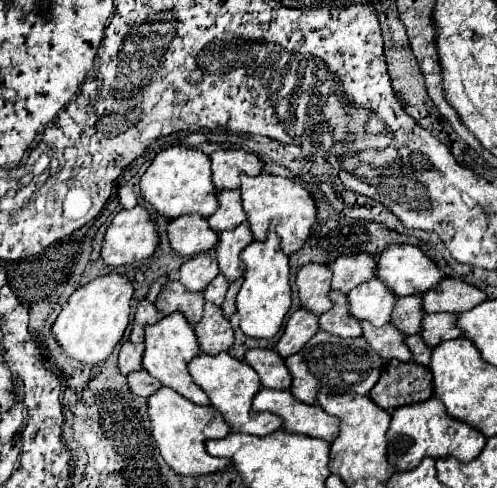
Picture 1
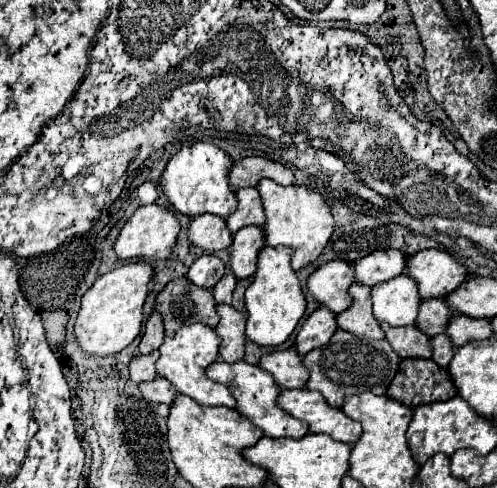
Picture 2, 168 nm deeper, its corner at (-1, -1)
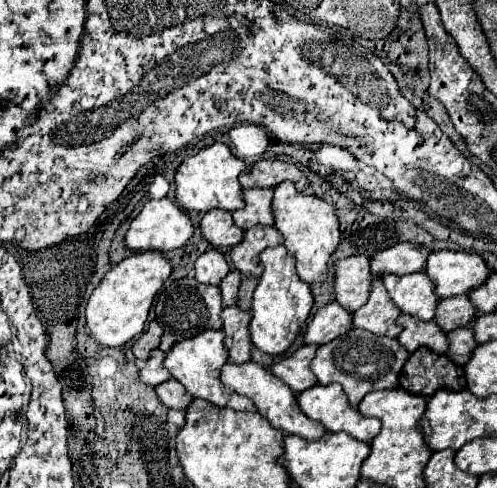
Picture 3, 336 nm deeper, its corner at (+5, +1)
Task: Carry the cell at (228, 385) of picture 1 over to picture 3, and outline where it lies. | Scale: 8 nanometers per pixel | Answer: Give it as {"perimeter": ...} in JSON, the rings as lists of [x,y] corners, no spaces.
{"perimeter":[[[246,361],[246,363],[226,363],[220,371],[220,381],[224,387],[234,389],[240,395],[246,395],[254,401],[258,413],[268,419],[268,423],[274,429],[280,429],[288,435],[298,435],[302,439],[318,439],[322,437],[322,433],[326,429],[322,429],[322,425],[318,425],[316,421],[310,421],[306,415],[298,413],[298,409],[294,409],[294,393],[288,385],[284,385],[278,377],[274,377],[266,367],[254,363],[254,361]]]}

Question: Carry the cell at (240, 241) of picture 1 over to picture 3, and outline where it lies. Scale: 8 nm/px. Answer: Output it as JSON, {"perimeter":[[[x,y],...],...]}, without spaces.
{"perimeter":[[[258,225],[254,229],[244,231],[244,239],[232,247],[230,259],[234,267],[248,277],[260,277],[262,275],[262,265],[260,265],[260,251],[266,247],[274,247],[282,243],[282,235],[268,225]]]}

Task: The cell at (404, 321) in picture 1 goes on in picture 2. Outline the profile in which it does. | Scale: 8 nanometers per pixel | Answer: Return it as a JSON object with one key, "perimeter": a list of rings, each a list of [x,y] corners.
{"perimeter":[[[426,299],[420,305],[416,327],[420,327],[420,331],[426,335],[438,335],[444,333],[444,327],[448,327],[448,319],[452,319],[452,315],[454,313],[448,307],[446,299]]]}

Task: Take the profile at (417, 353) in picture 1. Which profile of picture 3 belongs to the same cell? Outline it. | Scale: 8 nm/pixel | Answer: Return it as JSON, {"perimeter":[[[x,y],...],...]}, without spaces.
{"perimeter":[[[468,327],[454,329],[454,331],[448,333],[448,351],[446,351],[446,355],[450,359],[454,359],[456,365],[464,365],[470,357],[470,349],[474,349],[474,345],[476,345],[476,341],[470,335]]]}

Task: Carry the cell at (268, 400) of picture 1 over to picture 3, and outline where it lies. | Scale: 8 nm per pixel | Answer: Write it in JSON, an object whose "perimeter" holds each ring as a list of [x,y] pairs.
{"perimeter":[[[338,383],[330,385],[314,385],[314,389],[306,389],[296,395],[298,409],[322,423],[326,431],[344,431],[358,441],[370,443],[372,437],[380,429],[380,421],[372,417],[362,417],[354,407],[348,405],[346,395]]]}

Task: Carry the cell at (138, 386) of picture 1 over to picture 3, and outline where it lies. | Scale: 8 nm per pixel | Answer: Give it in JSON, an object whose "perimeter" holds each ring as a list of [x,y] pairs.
{"perimeter":[[[170,379],[166,383],[160,383],[154,387],[158,399],[168,407],[168,409],[184,409],[192,397],[186,393],[186,389],[182,387],[182,383],[178,383],[176,379]]]}

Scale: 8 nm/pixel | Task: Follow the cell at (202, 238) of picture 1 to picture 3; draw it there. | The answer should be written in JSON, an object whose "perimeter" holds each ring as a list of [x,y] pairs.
{"perimeter":[[[222,209],[208,211],[200,221],[200,231],[202,231],[202,237],[216,247],[238,245],[238,241],[242,241],[242,235],[244,235],[242,229],[238,235],[238,227],[232,221],[232,213]]]}

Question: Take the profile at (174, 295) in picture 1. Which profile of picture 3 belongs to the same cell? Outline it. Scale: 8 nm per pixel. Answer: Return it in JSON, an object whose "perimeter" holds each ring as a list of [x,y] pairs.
{"perimeter":[[[192,275],[164,285],[156,301],[156,319],[164,329],[162,339],[160,339],[160,349],[166,353],[166,349],[170,349],[174,341],[194,337],[202,333],[202,329],[222,329],[220,311],[222,311],[222,299],[220,299],[218,287],[200,285],[194,281]]]}

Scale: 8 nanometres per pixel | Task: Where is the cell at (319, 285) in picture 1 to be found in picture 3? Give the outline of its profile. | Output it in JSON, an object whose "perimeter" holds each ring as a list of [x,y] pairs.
{"perimeter":[[[348,257],[334,263],[334,299],[348,311],[362,307],[368,301],[372,281],[368,257]]]}

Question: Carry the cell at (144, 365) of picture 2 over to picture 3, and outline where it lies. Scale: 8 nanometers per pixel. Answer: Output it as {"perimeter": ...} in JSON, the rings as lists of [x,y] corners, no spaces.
{"perimeter":[[[160,349],[150,351],[148,361],[140,369],[140,381],[148,383],[148,385],[158,385],[158,383],[164,383],[170,379],[170,373],[162,365],[162,357],[164,357],[164,353]]]}

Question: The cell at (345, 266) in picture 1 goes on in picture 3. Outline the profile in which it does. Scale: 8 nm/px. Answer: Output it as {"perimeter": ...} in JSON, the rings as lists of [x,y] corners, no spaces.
{"perimeter":[[[396,243],[372,255],[370,271],[374,273],[374,277],[386,277],[390,273],[396,275],[416,273],[422,271],[422,265],[426,265],[428,253],[430,249],[418,243]]]}

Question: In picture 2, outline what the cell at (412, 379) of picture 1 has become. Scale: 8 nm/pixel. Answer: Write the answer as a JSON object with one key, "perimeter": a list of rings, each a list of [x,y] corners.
{"perimeter":[[[402,359],[400,371],[392,379],[388,397],[408,407],[456,397],[456,385],[446,369],[430,359]]]}

